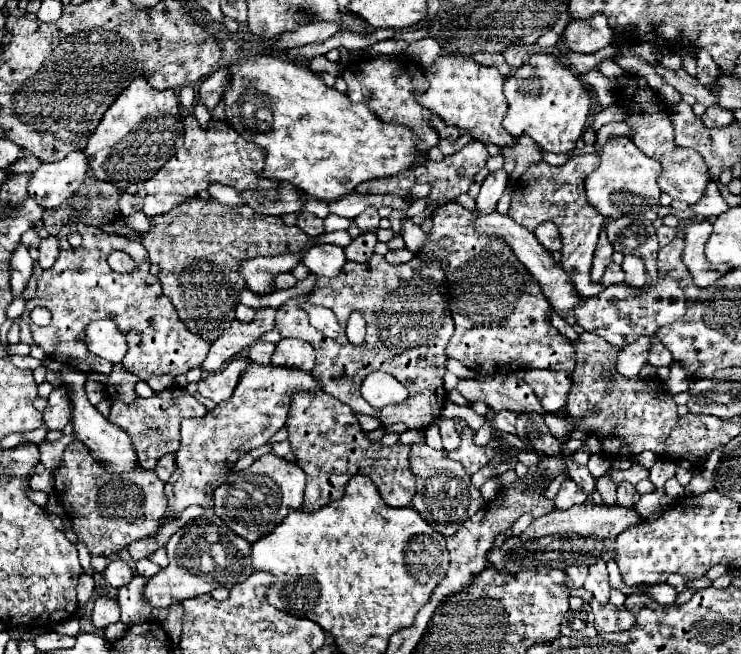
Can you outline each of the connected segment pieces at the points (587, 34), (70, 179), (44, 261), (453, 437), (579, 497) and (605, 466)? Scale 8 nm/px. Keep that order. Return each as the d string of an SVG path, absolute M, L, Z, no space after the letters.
M597 12L587 20L573 20L565 28L563 40L569 50L591 54L609 46L615 40L615 32L607 24L607 18Z
M69 152L59 162L41 164L27 184L27 192L43 208L57 208L77 192L83 178L89 174L89 160L79 152Z
M55 236L45 238L39 246L39 266L43 270L51 268L51 264L55 264L57 256L59 256L59 240Z
M439 418L439 430L441 430L441 438L443 438L443 448L445 448L447 452L459 448L461 438L459 438L459 430L457 430L457 426L455 426L453 420L449 420L449 418Z
M567 478L561 484L559 494L555 496L555 506L557 508L571 508L573 504L579 504L579 502L585 502L585 500L587 500L587 494L571 478Z
M593 454L593 456L589 458L587 468L589 468L589 472L591 472L591 476L593 476L593 478L601 478L601 476L605 474L605 470L609 470L609 468L611 468L611 460L609 460L609 456Z

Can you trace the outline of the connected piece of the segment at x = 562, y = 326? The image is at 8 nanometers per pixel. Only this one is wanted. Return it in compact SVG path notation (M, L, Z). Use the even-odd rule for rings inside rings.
M553 312L551 316L553 316L553 318L551 318L551 320L553 320L553 326L555 326L563 336L567 336L571 342L573 342L573 340L579 340L579 334L575 332L575 328L569 326L561 316L557 316L557 312Z

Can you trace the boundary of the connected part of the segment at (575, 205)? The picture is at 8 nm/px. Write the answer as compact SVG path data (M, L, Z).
M579 154L573 156L567 164L563 166L551 166L545 160L531 164L525 174L515 182L513 188L513 196L511 196L511 208L509 208L509 216L523 228L533 230L537 224L551 220L561 234L563 240L563 260L561 266L563 270L571 276L577 292L583 298L593 298L599 292L605 290L603 284L595 284L591 282L589 274L591 274L591 260L593 260L593 252L599 240L599 232L603 228L603 214L599 214L597 208L593 208L587 202L585 196L585 178L591 174L591 170L595 170L599 166L599 156L597 154Z

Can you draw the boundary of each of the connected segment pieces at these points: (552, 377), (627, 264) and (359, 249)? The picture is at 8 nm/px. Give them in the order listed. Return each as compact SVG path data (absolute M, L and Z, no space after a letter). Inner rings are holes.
M527 370L523 380L535 390L543 408L547 408L547 412L559 412L565 406L565 400L571 390L571 374L569 372Z
M625 256L621 268L623 268L623 272L625 272L625 282L627 282L627 284L633 284L633 286L637 286L637 288L641 288L641 286L645 284L647 270L645 270L643 260L639 260L637 256Z
M361 234L345 248L345 258L353 262L367 262L373 256L375 244L377 244L375 234Z

